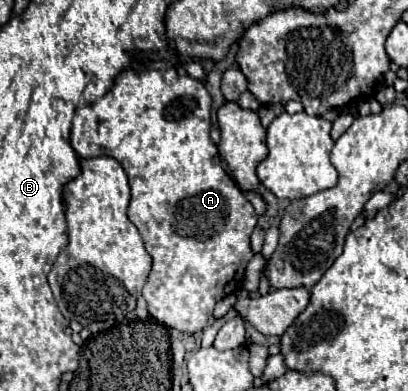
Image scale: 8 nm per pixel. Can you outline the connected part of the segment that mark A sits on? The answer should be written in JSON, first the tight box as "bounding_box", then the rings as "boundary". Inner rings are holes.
{"bounding_box":[69,68,257,334],"boundary":[[[129,68],[129,70],[123,70],[121,74],[117,74],[117,78],[113,80],[111,90],[105,96],[101,96],[93,104],[87,104],[87,106],[83,106],[83,108],[79,108],[75,112],[73,126],[71,126],[71,136],[69,136],[69,142],[71,142],[71,146],[73,146],[73,150],[75,150],[75,154],[79,158],[111,156],[127,172],[129,186],[131,186],[131,202],[129,202],[127,216],[137,226],[139,234],[145,240],[145,248],[147,248],[147,252],[153,258],[153,266],[151,266],[149,278],[147,278],[141,294],[143,294],[143,298],[147,302],[147,310],[149,310],[149,314],[153,318],[157,318],[161,324],[165,324],[169,328],[175,328],[175,330],[181,330],[185,334],[201,332],[207,326],[207,322],[209,322],[211,314],[213,314],[215,304],[221,298],[237,292],[243,286],[245,266],[253,258],[249,236],[251,236],[253,228],[257,226],[257,214],[255,214],[251,202],[243,196],[243,192],[239,190],[239,186],[225,172],[225,168],[221,164],[221,158],[219,158],[219,152],[217,152],[217,146],[209,138],[209,128],[211,128],[211,120],[209,118],[211,118],[211,96],[209,96],[209,92],[207,92],[207,88],[203,86],[201,80],[195,80],[191,76],[179,76],[175,68],[167,68],[167,70],[159,70],[159,68]]]}

